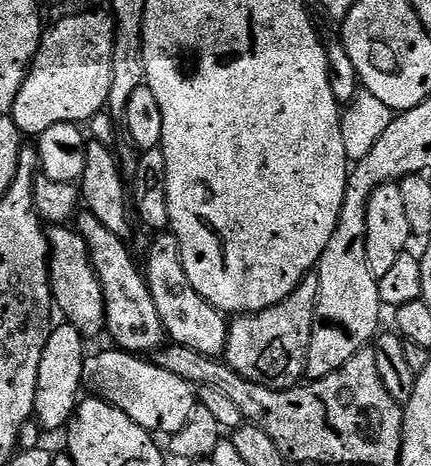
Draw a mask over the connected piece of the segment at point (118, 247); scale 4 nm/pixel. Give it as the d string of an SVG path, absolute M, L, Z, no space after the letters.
M81 214L74 223L75 230L88 242L88 252L104 294L104 326L106 335L113 339L119 350L133 353L155 352L165 342L164 326L154 309L148 281L141 266L132 261L132 255L121 236L110 233L98 217Z

